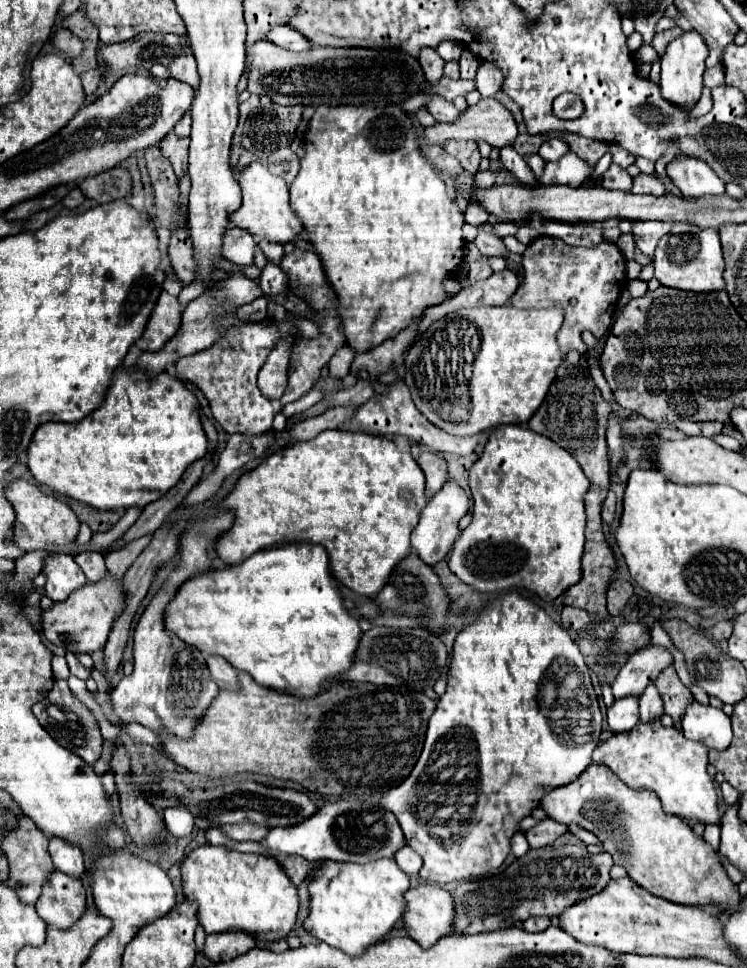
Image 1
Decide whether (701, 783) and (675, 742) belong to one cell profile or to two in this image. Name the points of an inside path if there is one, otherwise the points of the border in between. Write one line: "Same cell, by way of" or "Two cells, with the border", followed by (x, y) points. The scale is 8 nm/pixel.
Same cell, by way of (674, 764)

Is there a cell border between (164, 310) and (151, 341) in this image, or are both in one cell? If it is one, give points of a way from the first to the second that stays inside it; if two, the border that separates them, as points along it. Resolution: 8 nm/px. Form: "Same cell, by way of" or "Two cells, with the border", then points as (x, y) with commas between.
Same cell, by way of (153, 326)

